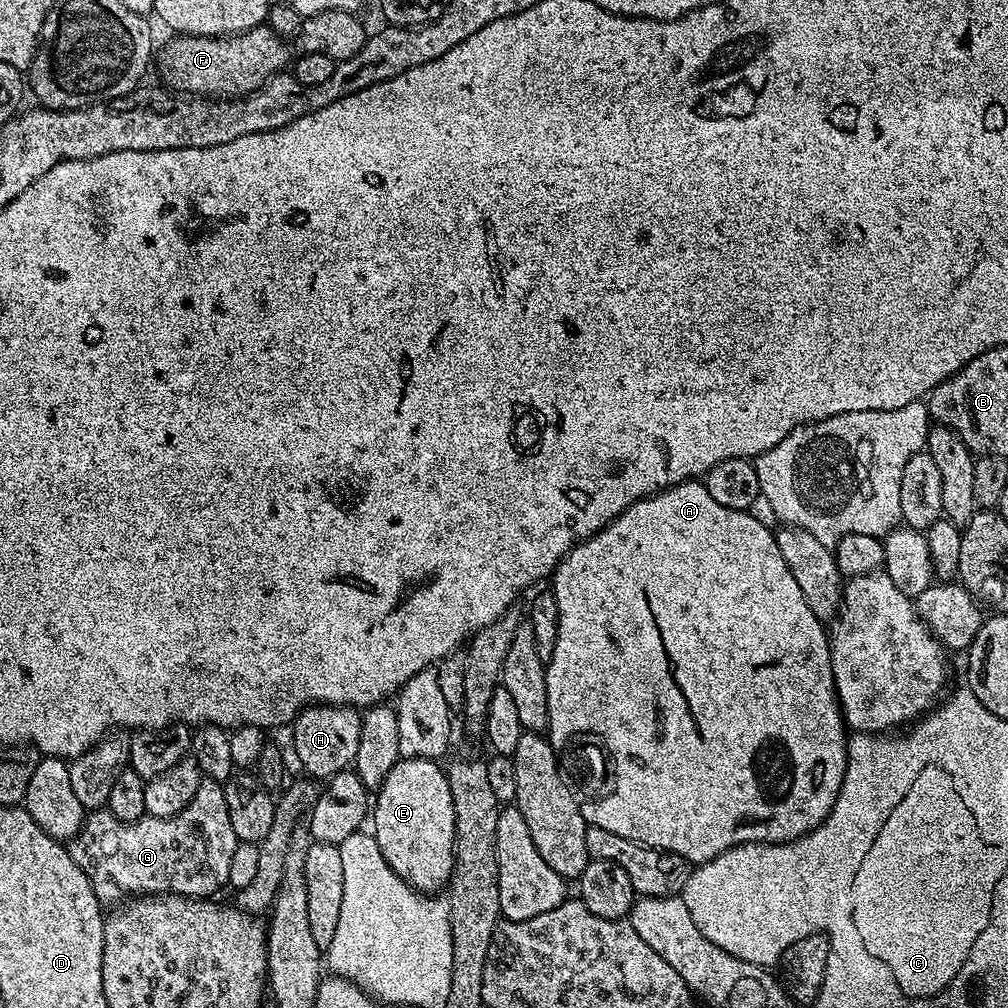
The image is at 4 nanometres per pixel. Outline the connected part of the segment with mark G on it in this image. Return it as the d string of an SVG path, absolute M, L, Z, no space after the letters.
M204 778L185 809L170 818L154 818L146 814L137 824L127 824L106 810L89 811L84 817L84 825L74 839L67 841L66 847L70 858L82 866L82 874L90 878L90 886L94 886L94 894L101 905L116 906L129 894L215 897L215 892L220 887L223 889L230 878L230 861L237 843L230 810L226 810L224 784Z

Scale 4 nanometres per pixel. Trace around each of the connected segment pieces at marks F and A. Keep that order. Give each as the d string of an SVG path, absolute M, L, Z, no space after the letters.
M269 26L252 28L248 32L239 32L236 36L182 36L177 35L164 48L164 53L159 53L160 72L164 75L163 83L169 89L180 94L206 96L209 98L235 98L248 96L257 92L269 78L283 73L289 67L288 48L285 37L280 36Z
M687 480L681 484L675 484L673 488L666 488L663 492L657 492L655 496L645 496L644 499L634 502L618 518L614 518L600 532L595 532L588 540L580 544L574 544L570 551L560 559L559 566L550 577L550 591L553 598L558 602L558 638L552 647L552 657L546 662L544 673L546 674L546 706L548 707L548 727L546 735L553 748L563 750L568 743L573 743L572 736L579 732L589 732L589 737L595 738L602 745L607 759L610 761L610 780L616 783L616 789L609 796L601 800L584 800L580 809L584 815L584 821L593 828L610 830L610 834L618 834L618 838L632 840L635 844L642 844L645 848L661 848L667 852L678 854L686 858L689 865L699 866L713 860L718 854L722 854L731 848L737 848L740 844L785 844L791 840L804 836L810 830L814 830L828 817L834 802L838 798L838 790L842 786L842 778L846 774L846 762L848 761L849 733L846 731L844 713L840 710L840 700L836 697L836 683L834 682L834 670L830 666L830 636L826 631L825 621L819 620L806 606L806 597L795 580L794 574L790 574L790 566L786 566L782 558L782 550L778 550L776 533L770 527L767 528L758 517L752 516L751 511L739 512L722 506L710 498L710 490L699 480Z

